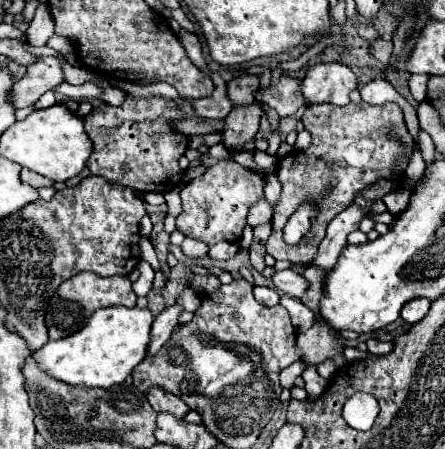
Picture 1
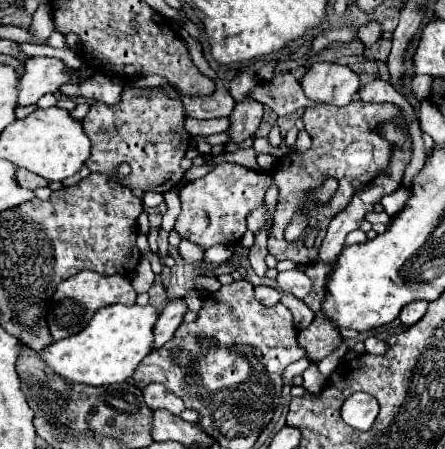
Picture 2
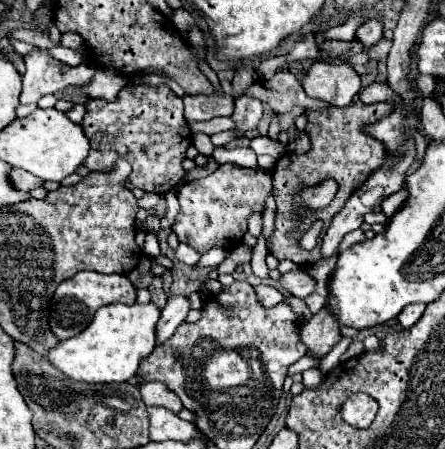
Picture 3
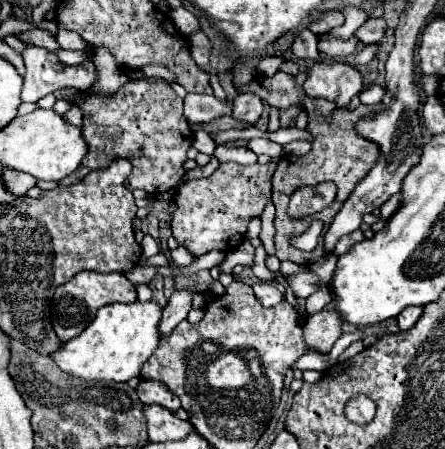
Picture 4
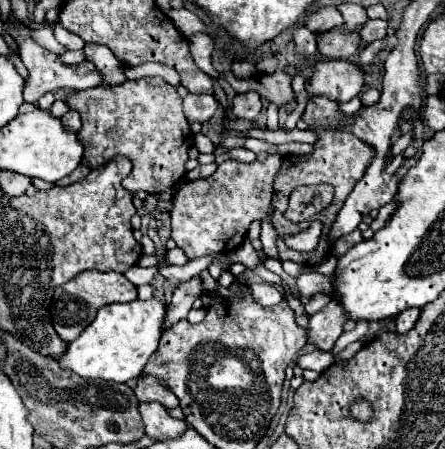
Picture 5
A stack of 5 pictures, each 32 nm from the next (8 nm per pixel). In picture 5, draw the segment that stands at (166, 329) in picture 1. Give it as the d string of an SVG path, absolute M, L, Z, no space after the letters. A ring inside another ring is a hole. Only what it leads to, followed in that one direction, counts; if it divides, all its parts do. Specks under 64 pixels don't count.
M194 276L194 278L190 278L188 282L180 284L180 286L174 290L174 294L172 294L172 304L170 304L168 310L166 310L164 328L168 328L168 326L176 324L178 320L186 318L188 312L190 312L190 308L192 308L192 304L194 304L194 300L196 300L198 296L202 296L202 292L204 292L204 288L202 288L200 276Z

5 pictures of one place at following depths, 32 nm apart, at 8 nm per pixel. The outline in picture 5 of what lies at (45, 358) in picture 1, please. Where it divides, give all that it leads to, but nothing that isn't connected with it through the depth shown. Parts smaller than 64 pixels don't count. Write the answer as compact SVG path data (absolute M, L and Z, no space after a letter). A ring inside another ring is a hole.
M132 300L126 304L108 304L102 306L94 322L68 344L64 356L58 358L62 368L72 370L82 378L102 378L112 382L128 382L138 378L148 358L156 352L158 340L162 334L166 306L156 300Z

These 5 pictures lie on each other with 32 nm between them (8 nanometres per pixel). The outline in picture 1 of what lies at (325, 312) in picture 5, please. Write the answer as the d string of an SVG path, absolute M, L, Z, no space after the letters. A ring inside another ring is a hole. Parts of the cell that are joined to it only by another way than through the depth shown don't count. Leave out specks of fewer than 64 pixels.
M316 320L310 330L298 334L296 346L302 350L302 360L318 366L320 362L332 358L338 368L346 364L342 354L342 342L336 338L336 330L330 330L324 320Z

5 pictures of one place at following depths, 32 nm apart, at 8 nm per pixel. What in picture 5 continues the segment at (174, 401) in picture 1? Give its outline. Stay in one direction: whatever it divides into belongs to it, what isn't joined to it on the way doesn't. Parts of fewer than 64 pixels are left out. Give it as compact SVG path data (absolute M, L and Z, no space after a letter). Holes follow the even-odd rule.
M142 372L136 378L134 394L136 394L136 398L140 402L148 402L148 400L150 402L160 402L166 408L176 408L178 406L178 398L170 392L166 382L156 378L156 376L152 376L152 374L146 374L146 372Z

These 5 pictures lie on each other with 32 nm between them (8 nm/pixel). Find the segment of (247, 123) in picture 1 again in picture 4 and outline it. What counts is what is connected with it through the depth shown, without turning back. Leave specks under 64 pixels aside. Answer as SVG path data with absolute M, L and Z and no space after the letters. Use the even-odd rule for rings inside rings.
M238 94L232 102L234 106L234 112L232 116L238 120L238 122L248 122L248 124L256 124L260 114L262 114L262 102L256 94Z

